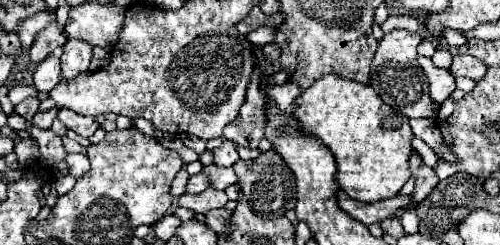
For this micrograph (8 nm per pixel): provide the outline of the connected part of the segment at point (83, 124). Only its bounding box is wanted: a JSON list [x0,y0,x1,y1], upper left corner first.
[57,108,99,138]

